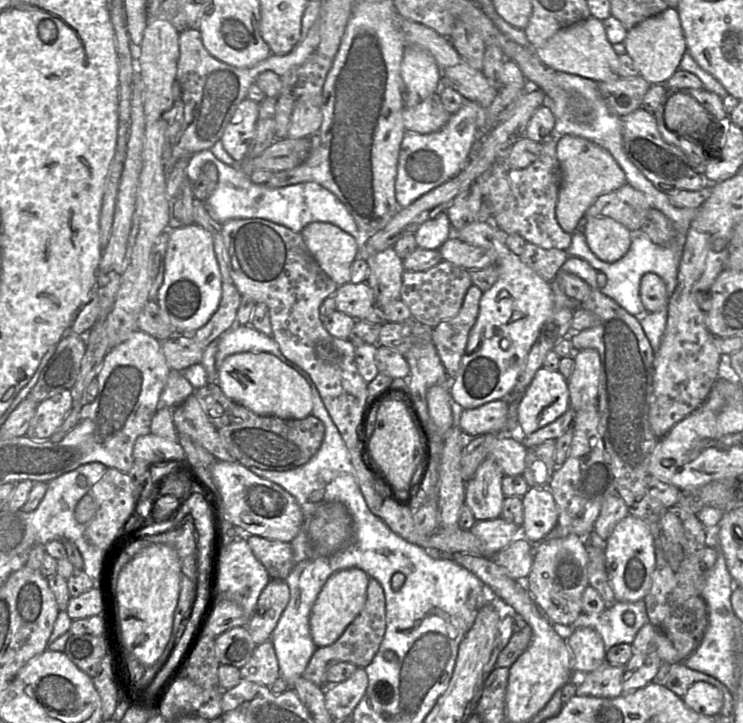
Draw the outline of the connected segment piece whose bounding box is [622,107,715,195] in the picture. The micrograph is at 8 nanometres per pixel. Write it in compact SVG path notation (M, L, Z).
M639 108L622 118L623 146L628 158L660 191L673 195L681 190L699 191L715 183L694 172L684 153L674 145L665 142L658 130L654 114Z

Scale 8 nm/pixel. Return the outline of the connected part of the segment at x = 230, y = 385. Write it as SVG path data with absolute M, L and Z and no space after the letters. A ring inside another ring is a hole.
M240 352L224 359L217 384L232 401L261 416L304 419L312 415L311 387L295 369L268 352Z

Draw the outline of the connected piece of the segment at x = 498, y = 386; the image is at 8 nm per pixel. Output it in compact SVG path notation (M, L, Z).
M476 221L453 233L473 246L492 251L499 269L496 283L480 299L476 322L455 378L450 378L450 394L463 409L478 408L491 401L507 398L525 369L527 356L546 321L555 311L551 283L537 274L506 244L508 235L493 221Z

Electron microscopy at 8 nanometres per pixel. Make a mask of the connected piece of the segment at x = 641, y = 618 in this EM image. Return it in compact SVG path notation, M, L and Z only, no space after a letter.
M644 599L634 602L616 602L612 608L605 609L598 614L581 613L567 627L566 633L560 633L560 635L567 639L569 632L574 629L591 627L601 635L607 651L618 644L632 645L636 634L648 621Z

